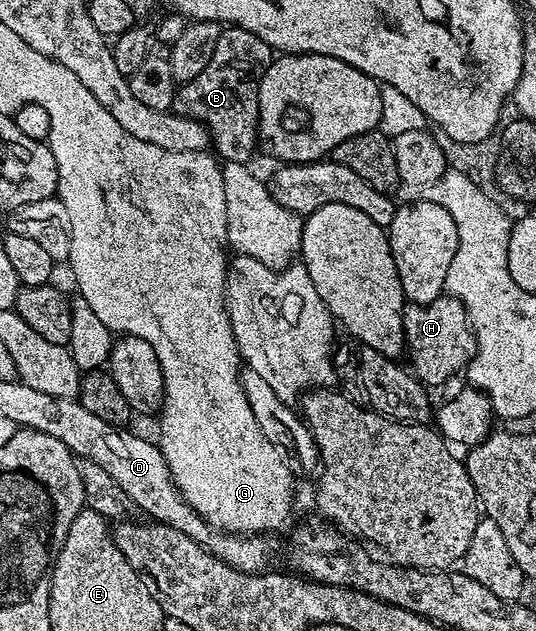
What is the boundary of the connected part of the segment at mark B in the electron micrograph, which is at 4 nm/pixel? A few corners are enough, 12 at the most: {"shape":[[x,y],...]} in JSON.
{"shape":[[226,26],[172,110],[203,123],[222,160],[259,147],[267,41]]}

